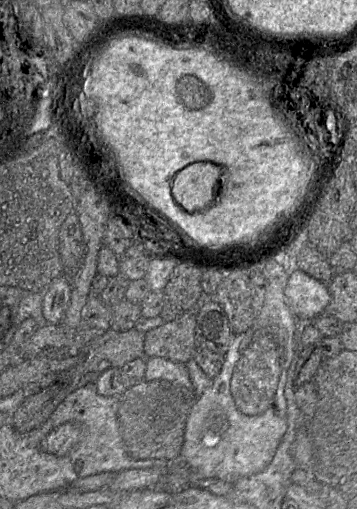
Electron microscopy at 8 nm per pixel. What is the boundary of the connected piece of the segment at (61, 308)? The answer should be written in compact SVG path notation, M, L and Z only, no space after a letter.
M65 276L55 278L44 291L42 313L47 324L62 322L71 298L71 286Z

